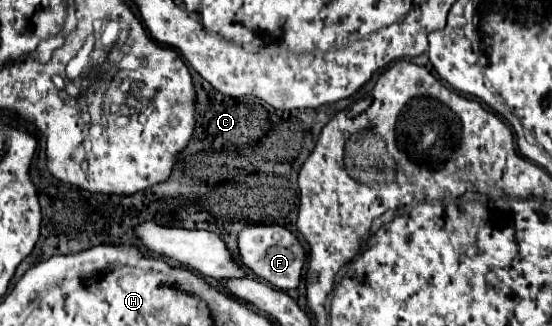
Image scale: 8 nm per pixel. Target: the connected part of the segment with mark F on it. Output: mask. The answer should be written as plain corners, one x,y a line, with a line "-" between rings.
247,225
239,233
239,255
241,263
269,285
291,291
299,287
303,267
307,263
307,251
303,243
285,227
279,225

